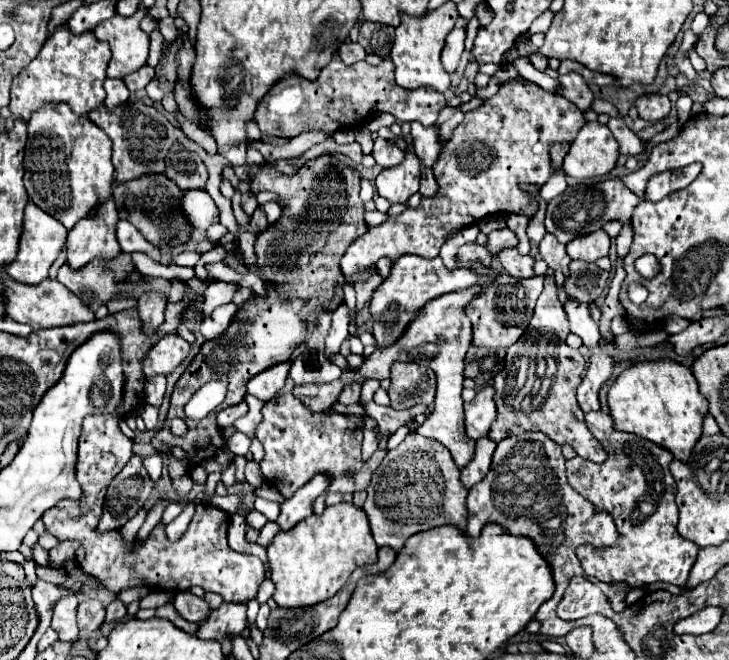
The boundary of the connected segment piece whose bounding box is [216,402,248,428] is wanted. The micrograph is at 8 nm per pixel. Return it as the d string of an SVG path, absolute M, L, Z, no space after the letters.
M240 402L240 404L236 404L236 406L230 406L230 408L226 408L226 410L220 410L218 416L216 416L216 422L218 422L220 428L228 428L236 418L240 418L240 416L246 414L246 412L248 412L246 402Z

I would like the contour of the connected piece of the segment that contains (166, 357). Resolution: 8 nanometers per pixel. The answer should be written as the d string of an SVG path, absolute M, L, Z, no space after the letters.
M166 334L144 358L144 376L170 374L186 356L190 344L180 334Z

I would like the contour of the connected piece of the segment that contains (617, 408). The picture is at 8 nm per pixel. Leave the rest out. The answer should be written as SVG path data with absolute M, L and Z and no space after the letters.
M660 358L626 368L610 386L608 408L616 430L652 440L654 444L668 448L674 458L686 462L702 434L702 420L708 412L708 402L700 394L698 382L688 366L670 358Z

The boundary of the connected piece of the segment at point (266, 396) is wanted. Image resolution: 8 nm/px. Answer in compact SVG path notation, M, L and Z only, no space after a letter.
M290 362L274 364L272 368L266 368L264 372L256 374L248 382L248 394L260 398L262 402L268 402L268 400L276 398L278 390L284 386L284 382L288 378L288 370L290 370Z

